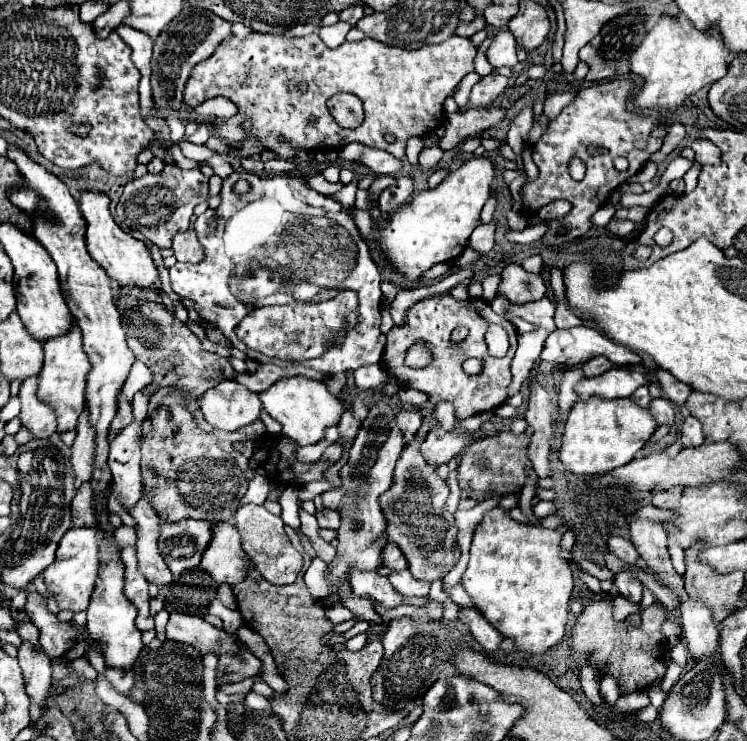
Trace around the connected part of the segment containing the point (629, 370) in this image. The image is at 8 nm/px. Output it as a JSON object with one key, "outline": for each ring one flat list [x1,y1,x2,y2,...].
{"outline":[[616,366,608,372,594,376,594,378,582,378,574,392,578,394,578,400,584,402,590,396,602,396,604,400,616,400,616,398,630,398,636,388,642,384,648,384,646,372,640,366]]}

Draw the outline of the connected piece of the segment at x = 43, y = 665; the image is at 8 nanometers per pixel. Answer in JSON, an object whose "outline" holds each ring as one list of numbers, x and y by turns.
{"outline":[[24,642,18,650,18,662,24,672,26,694,34,706,44,710,52,686,52,660,42,650]]}

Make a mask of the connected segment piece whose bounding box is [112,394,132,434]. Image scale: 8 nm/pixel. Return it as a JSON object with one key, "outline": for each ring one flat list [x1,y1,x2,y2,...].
{"outline":[[120,394,120,404,118,404,118,412,112,420,112,430,114,434,116,432,122,432,122,428,126,428,126,424,130,424,132,420,132,406,126,402,126,398]]}

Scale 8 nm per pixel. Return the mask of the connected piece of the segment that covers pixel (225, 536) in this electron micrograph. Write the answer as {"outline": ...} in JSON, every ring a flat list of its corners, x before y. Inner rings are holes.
{"outline":[[218,522,214,528,214,538,206,548,200,566,218,582,218,584,238,584,246,578,246,572,254,568,250,558,242,550,238,530,230,524]]}

